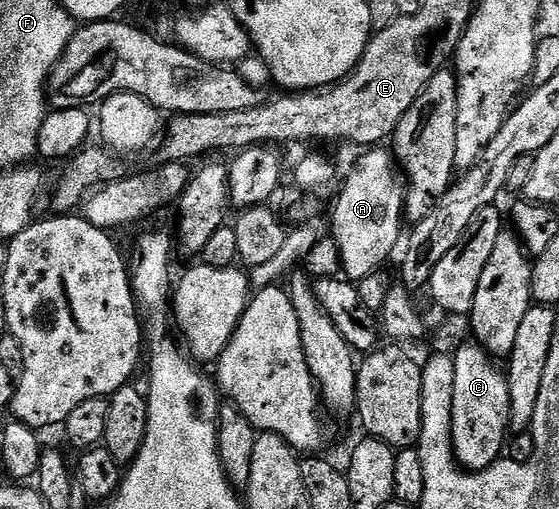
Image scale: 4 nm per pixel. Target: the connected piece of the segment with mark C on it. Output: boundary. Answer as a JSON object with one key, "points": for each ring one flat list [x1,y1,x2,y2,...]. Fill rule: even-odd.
{"points":[[479,344,461,345,452,350,451,356,455,363,455,391,451,395,453,456,466,471,486,469,502,456,511,433,509,379,506,370,497,366,498,358]]}

